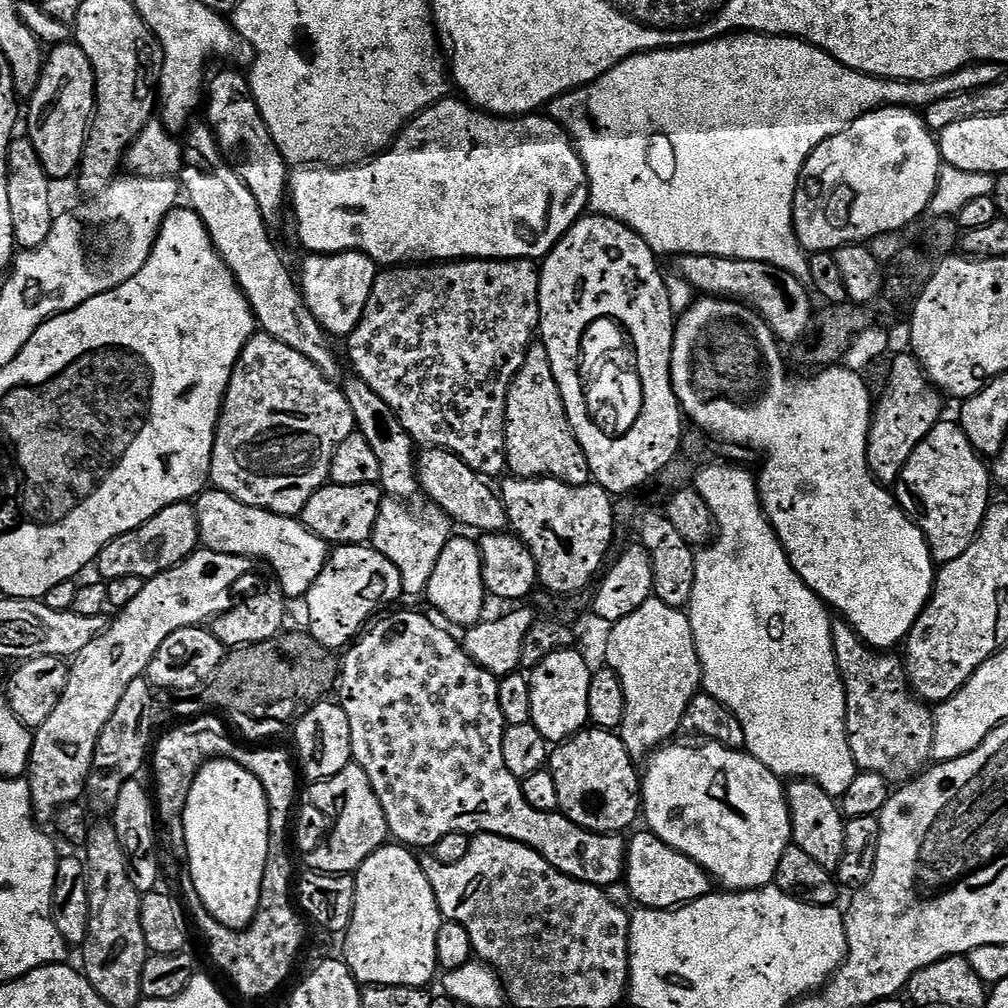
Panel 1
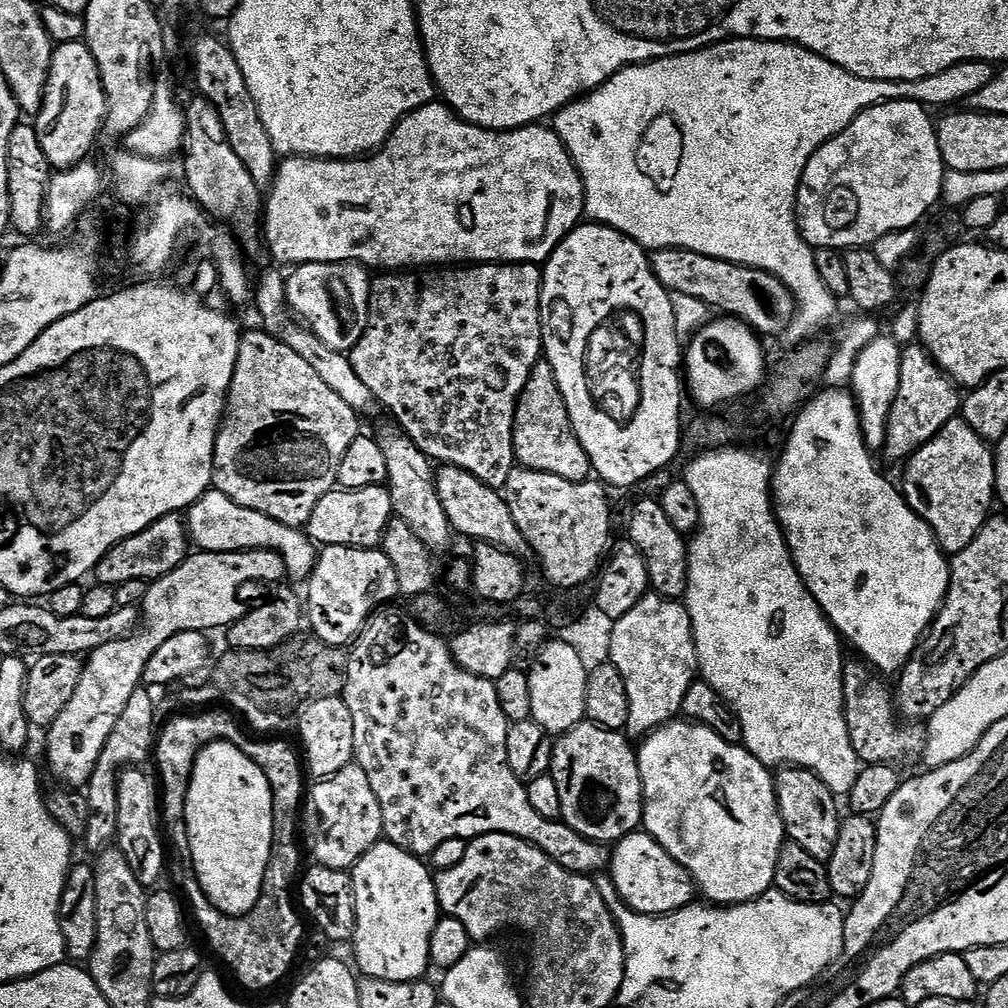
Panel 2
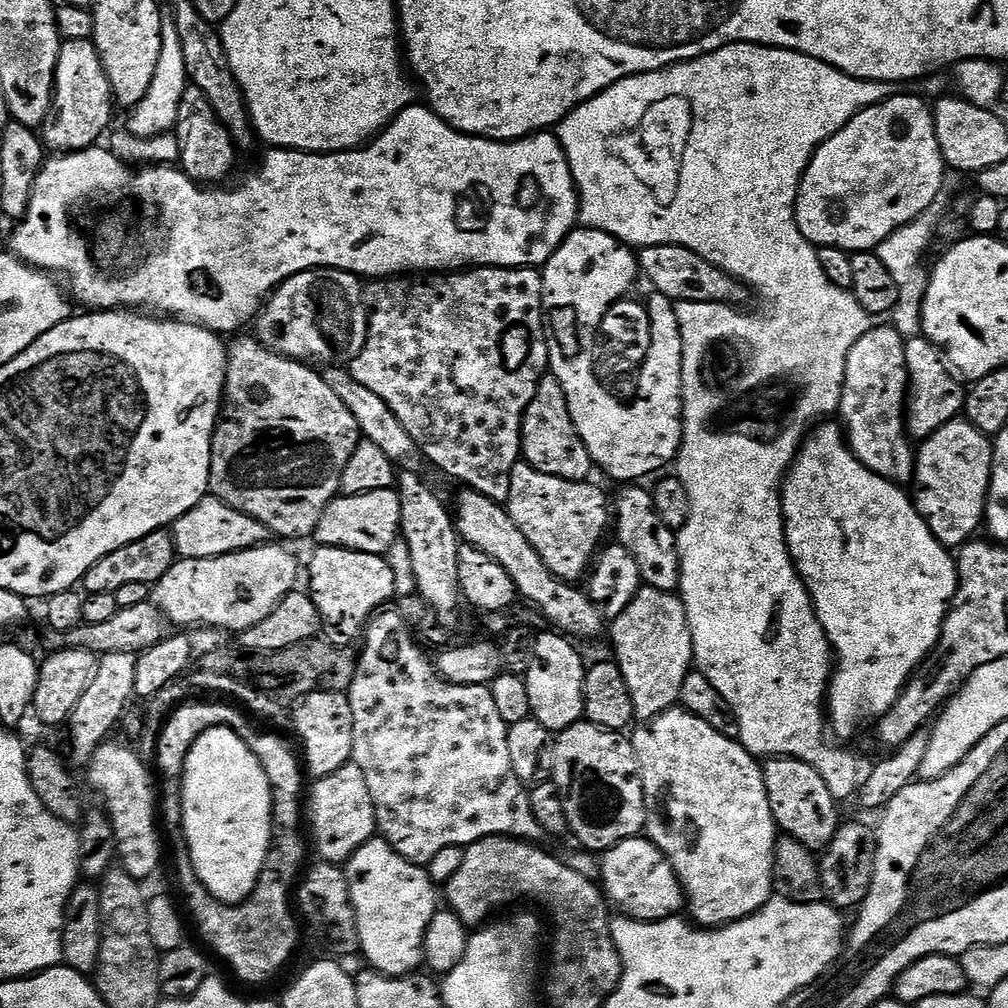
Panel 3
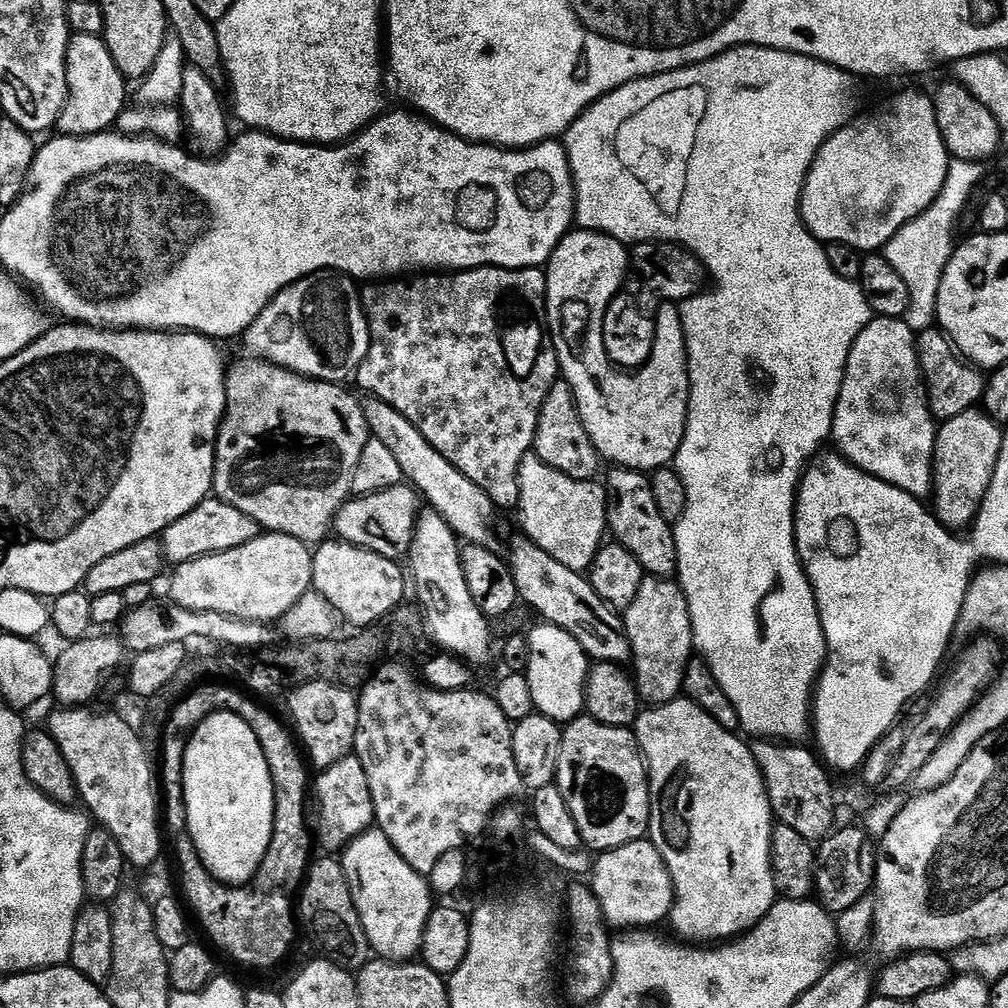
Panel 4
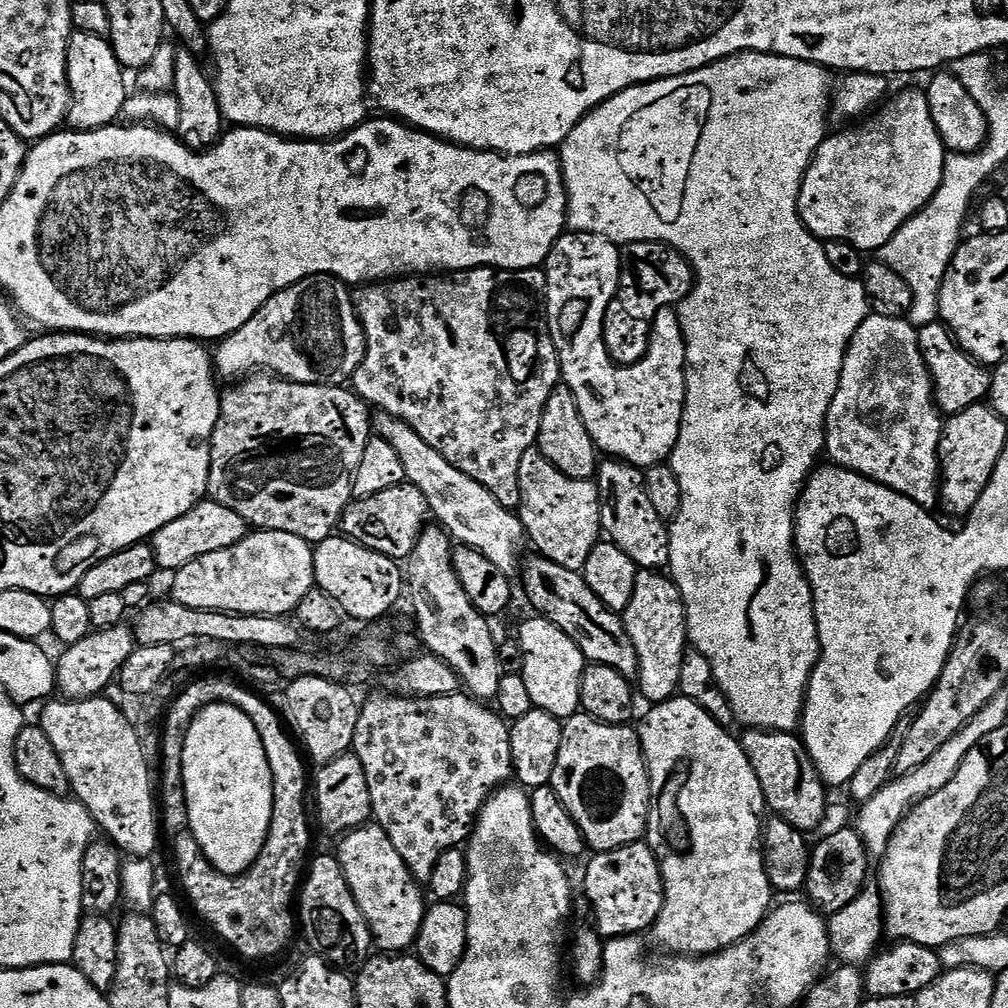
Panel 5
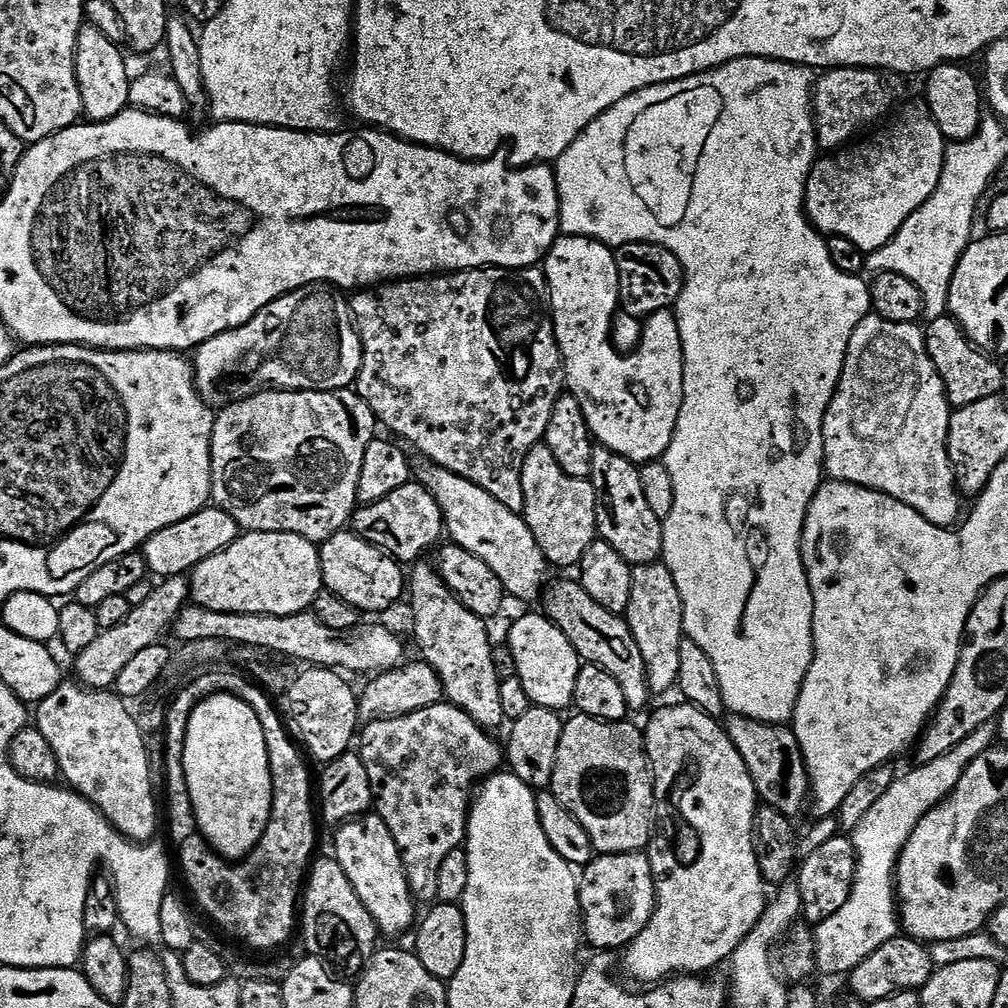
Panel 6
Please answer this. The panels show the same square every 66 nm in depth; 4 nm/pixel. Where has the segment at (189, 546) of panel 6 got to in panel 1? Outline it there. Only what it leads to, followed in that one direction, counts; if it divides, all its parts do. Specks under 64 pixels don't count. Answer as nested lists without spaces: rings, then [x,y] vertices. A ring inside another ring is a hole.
[[[205,490],[200,493],[195,501],[196,517],[198,518],[198,530],[200,531],[200,543],[209,552],[218,554],[234,554],[249,561],[265,560],[272,567],[275,583],[280,585],[285,597],[307,597],[310,586],[322,574],[330,555],[330,546],[318,534],[311,532],[299,519],[291,516],[279,516],[270,510],[262,510],[254,506],[246,506],[238,502],[230,494],[215,490]]]

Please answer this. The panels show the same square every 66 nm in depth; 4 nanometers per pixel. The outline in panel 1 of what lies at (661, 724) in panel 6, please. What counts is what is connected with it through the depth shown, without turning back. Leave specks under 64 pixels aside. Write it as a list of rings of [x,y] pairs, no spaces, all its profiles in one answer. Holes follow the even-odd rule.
[[[711,742],[701,743],[701,748],[676,743],[657,748],[647,757],[648,769],[642,772],[642,816],[645,821],[648,819],[647,831],[698,862],[721,889],[749,892],[769,887],[776,879],[778,861],[792,844],[788,797],[781,777],[744,750]]]

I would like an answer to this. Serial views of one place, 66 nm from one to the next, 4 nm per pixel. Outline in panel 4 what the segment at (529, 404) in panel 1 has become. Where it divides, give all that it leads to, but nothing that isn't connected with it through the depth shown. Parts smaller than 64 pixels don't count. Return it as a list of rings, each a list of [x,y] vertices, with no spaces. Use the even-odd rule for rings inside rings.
[[[563,382],[552,385],[546,394],[544,405],[536,427],[534,454],[543,464],[566,474],[575,480],[596,480],[602,457],[594,446],[590,434],[586,434],[586,426],[576,409],[576,399],[572,396],[570,386]]]

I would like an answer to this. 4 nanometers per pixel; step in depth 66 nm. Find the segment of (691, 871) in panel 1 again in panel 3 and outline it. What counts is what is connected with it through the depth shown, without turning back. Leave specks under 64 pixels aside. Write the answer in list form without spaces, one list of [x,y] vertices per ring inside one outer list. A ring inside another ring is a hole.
[[[643,835],[618,842],[599,857],[602,891],[621,913],[634,920],[664,920],[685,907],[684,887],[658,846]]]

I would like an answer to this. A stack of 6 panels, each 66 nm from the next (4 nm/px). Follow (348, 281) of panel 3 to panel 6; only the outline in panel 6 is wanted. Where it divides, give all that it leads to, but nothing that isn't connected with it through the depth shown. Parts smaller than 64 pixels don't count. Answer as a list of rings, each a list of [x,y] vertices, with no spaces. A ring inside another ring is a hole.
[[[307,284],[270,302],[250,322],[195,349],[196,390],[209,408],[219,410],[233,400],[265,391],[266,386],[298,392],[351,389],[363,357],[349,297],[331,284]]]

